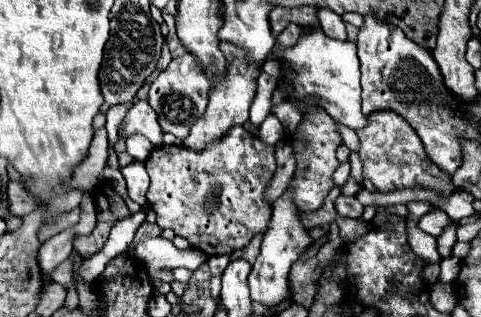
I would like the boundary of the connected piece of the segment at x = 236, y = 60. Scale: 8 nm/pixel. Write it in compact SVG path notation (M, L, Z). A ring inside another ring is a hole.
M222 42L220 50L226 56L226 76L222 82L214 84L204 116L192 126L188 138L182 142L190 150L204 150L210 142L220 140L232 126L248 122L248 108L250 108L254 92L256 92L256 78L258 78L260 70L258 70L258 66L250 66L248 62L244 62L244 54L246 54L244 50L238 50L236 46L230 46L228 42Z

